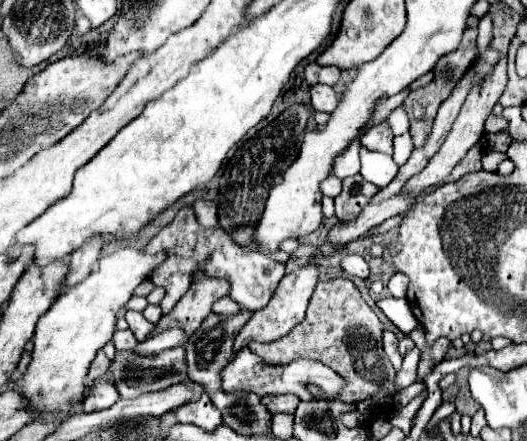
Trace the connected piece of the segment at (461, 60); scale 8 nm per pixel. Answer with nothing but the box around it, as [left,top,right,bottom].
[405,16,479,144]

